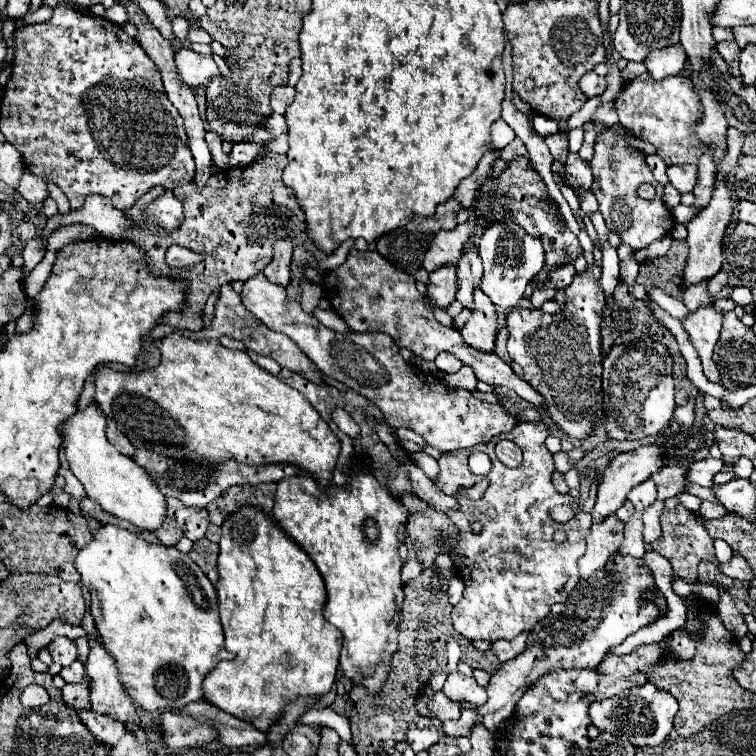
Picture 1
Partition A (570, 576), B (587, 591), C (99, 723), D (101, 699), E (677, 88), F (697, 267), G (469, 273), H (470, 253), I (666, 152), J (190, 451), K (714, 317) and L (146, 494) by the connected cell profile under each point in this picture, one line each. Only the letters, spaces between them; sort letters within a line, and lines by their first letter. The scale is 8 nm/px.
A
B
C
D
E I
F
G H
J
K
L

